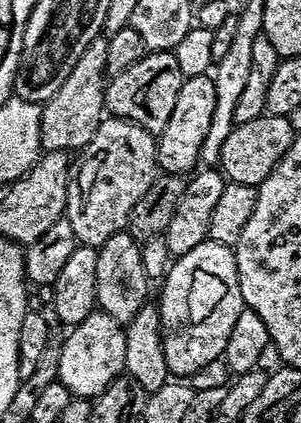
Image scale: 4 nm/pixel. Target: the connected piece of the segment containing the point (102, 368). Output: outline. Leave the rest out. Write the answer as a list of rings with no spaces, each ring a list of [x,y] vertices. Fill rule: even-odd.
[[[95,309],[81,324],[70,327],[67,339],[61,342],[61,364],[59,365],[58,382],[69,388],[72,396],[77,398],[99,397],[113,380],[124,373],[125,364],[125,326],[106,314]]]

